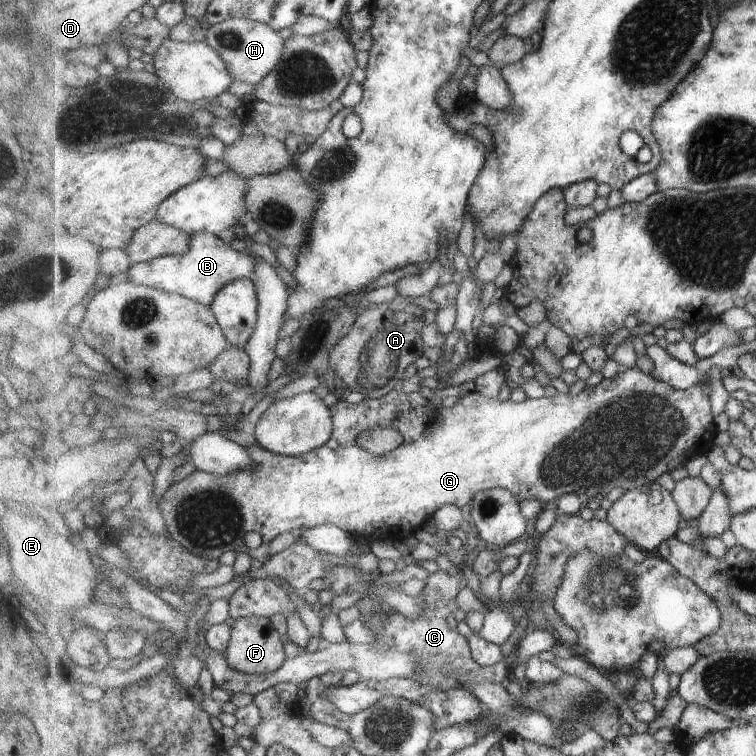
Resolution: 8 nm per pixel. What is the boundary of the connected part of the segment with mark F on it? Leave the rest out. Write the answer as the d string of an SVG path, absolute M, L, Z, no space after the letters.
M243 617L234 622L232 628L232 640L227 648L227 663L236 672L245 675L269 675L280 670L286 663L285 648L281 634L274 628L272 620L266 617Z

